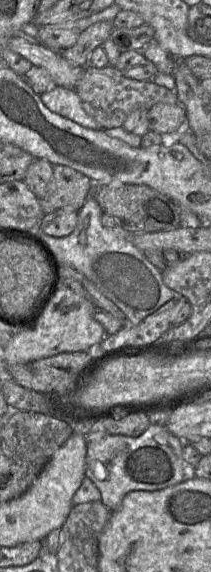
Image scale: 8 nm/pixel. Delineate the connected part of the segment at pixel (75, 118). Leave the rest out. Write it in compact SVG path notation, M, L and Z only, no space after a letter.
M53 86L41 96L44 105L52 112L63 116L82 127L99 130L100 125L86 113L81 99L72 89Z

